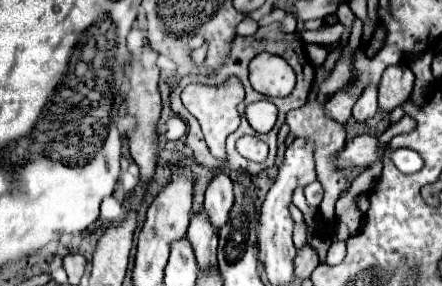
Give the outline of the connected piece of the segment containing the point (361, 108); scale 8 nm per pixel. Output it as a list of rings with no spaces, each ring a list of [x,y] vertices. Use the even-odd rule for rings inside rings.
[[[368,85],[364,87],[360,99],[354,105],[354,117],[358,121],[366,121],[368,117],[372,117],[378,109],[378,87],[376,85]]]

